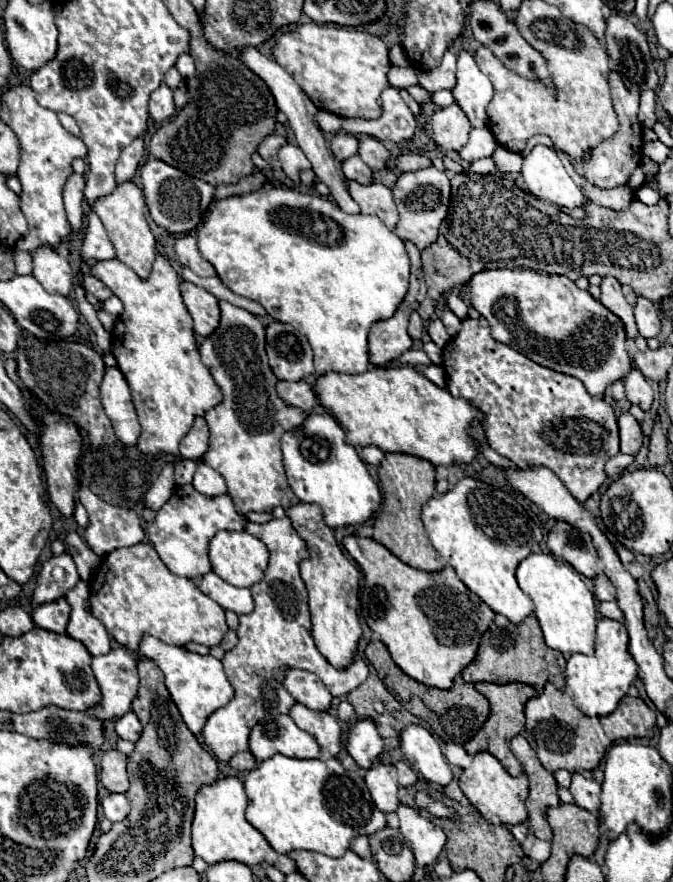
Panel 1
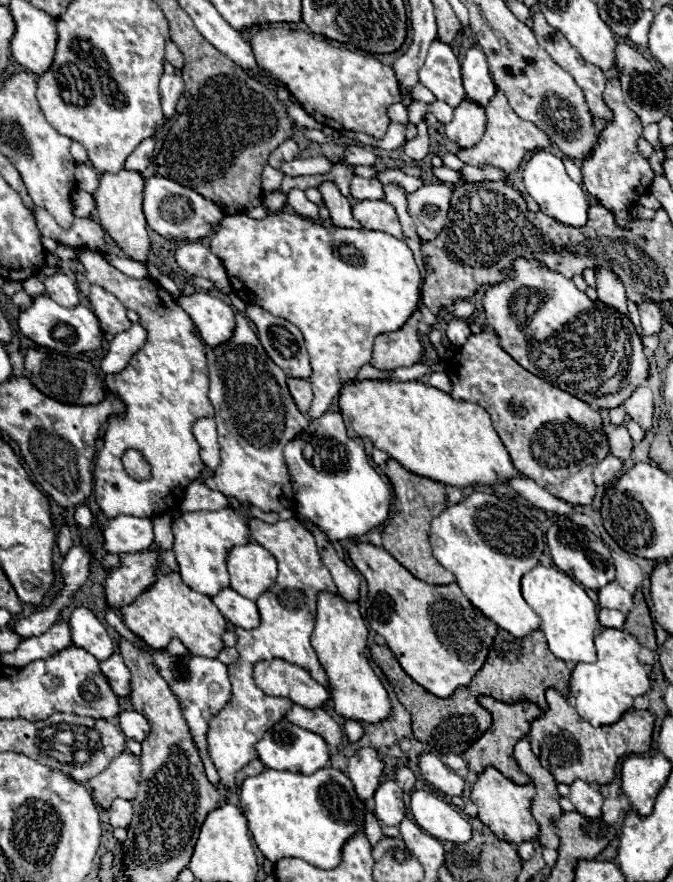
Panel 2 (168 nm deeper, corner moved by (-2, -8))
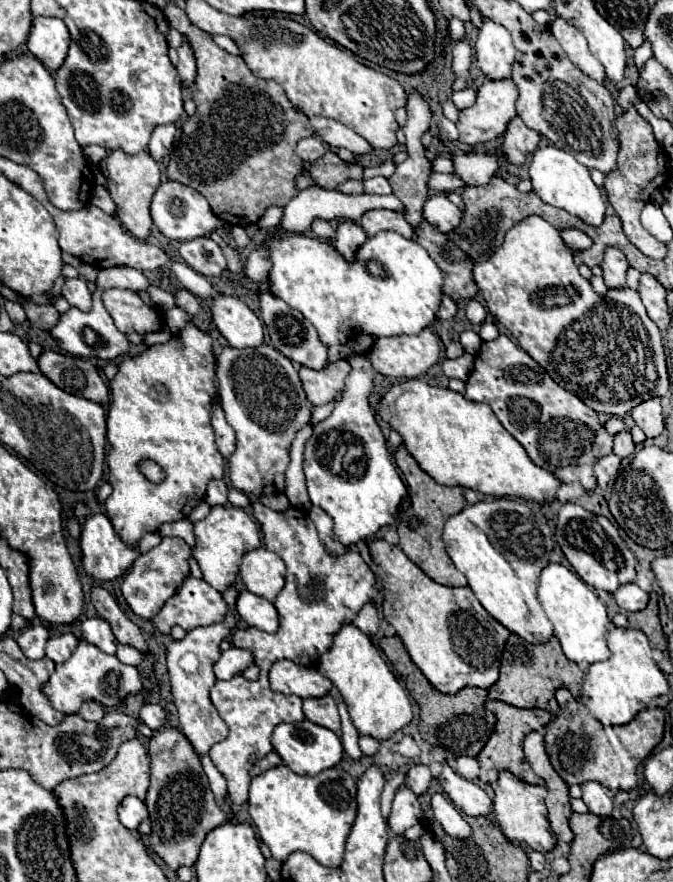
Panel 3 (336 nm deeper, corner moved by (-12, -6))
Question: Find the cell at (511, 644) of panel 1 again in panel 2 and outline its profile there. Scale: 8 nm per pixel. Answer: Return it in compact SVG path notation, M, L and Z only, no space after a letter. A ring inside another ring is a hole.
M500 628L484 666L476 672L468 690L474 696L488 694L488 696L492 696L500 702L508 702L508 704L528 700L528 702L538 704L542 710L546 710L548 704L546 704L544 692L548 688L556 688L562 696L568 696L568 680L570 680L570 668L566 666L564 660L558 660L548 650L542 630L534 630L524 638L514 638L510 632Z

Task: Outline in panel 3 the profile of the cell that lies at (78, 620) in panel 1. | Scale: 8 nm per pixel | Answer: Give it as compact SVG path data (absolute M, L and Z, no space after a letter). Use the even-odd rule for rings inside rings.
M86 618L82 622L82 638L94 646L98 646L106 654L116 654L118 640L110 630L110 624L104 618Z

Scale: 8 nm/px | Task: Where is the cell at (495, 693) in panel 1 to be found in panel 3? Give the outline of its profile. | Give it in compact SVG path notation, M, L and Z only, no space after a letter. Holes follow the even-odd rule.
M486 700L486 710L490 710L494 716L496 716L496 730L494 734L490 736L490 740L486 742L486 746L482 748L482 752L478 754L478 762L480 762L480 780L482 782L494 782L498 778L500 772L508 770L512 772L516 778L528 782L528 784L538 784L542 786L542 778L536 776L530 768L530 764L524 760L524 752L522 752L522 742L526 738L528 732L534 732L534 730L544 730L544 726L552 720L552 714L546 712L546 710L538 710L538 708L532 708L532 710L524 710L524 708L516 708L516 706L510 706L506 702L498 702L498 700Z

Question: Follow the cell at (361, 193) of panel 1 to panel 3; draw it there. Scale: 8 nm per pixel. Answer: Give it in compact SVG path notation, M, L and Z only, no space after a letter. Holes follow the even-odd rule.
M370 210L362 216L360 226L368 236L376 236L382 230L392 230L404 238L414 238L414 228L408 224L404 214L398 214L394 210Z

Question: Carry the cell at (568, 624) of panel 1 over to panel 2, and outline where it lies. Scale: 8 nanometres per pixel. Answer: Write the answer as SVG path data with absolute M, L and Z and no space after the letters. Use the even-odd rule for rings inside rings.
M538 564L522 578L522 596L534 608L534 612L542 618L542 630L546 634L548 646L552 654L564 662L596 662L594 634L600 628L596 604L588 598L584 588L576 584L566 572L560 568L544 568Z

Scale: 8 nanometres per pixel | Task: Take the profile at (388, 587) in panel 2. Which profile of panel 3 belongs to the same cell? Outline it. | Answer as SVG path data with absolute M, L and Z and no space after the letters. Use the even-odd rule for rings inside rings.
M372 540L368 548L372 560L382 570L384 620L396 628L412 662L422 670L430 684L444 694L456 694L466 686L484 690L494 686L510 632L482 608L474 592L468 586L448 588L434 582L402 552L400 546L388 544L386 540Z

